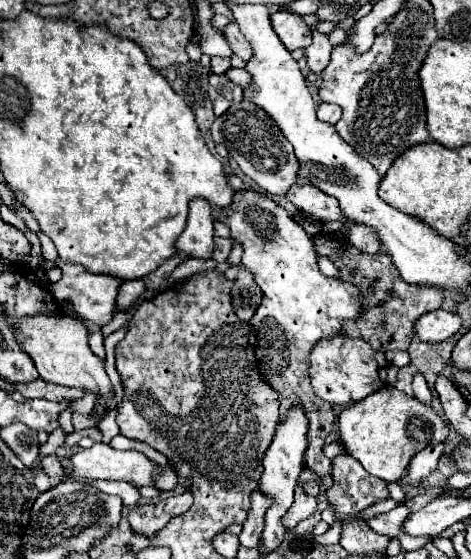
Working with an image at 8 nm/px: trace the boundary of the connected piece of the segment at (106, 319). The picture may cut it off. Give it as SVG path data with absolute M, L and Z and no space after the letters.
M38 231L36 237L38 237L40 243L42 243L42 253L44 253L44 257L50 259L50 261L56 261L58 267L62 269L62 279L60 279L58 283L52 283L52 285L50 285L54 297L56 297L58 301L70 301L72 307L74 307L74 311L78 313L78 317L82 317L84 321L92 321L92 323L96 323L98 327L108 325L108 323L112 321L112 317L114 317L114 309L116 309L116 305L114 305L116 289L118 289L118 285L120 285L122 281L118 281L116 277L108 277L108 275L92 275L92 273L88 273L84 267L80 267L80 265L76 265L76 263L60 261L60 259L58 259L58 253L56 253L56 249L54 249L54 245L52 245L52 241L50 241L42 231Z

